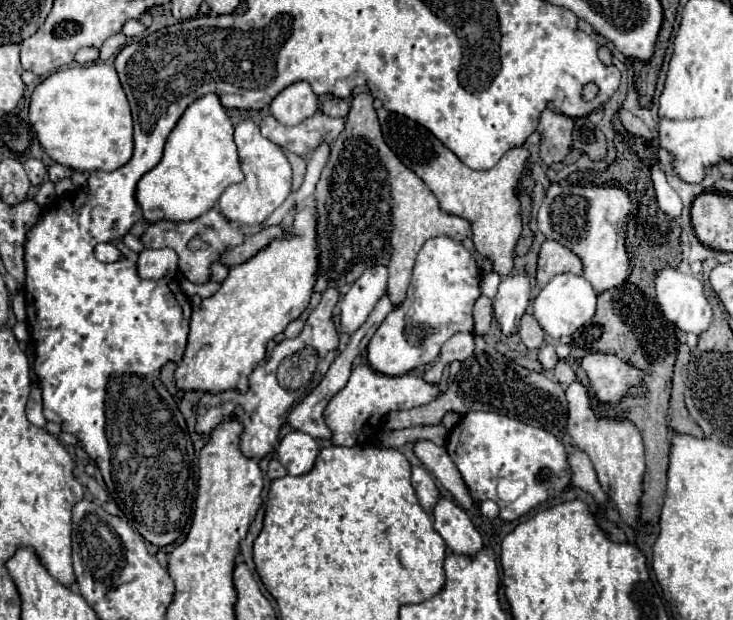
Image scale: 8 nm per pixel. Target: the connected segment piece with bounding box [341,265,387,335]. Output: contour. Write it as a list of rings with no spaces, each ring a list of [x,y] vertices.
[[[377,265],[367,269],[343,297],[341,331],[353,335],[369,317],[377,301],[387,291],[387,267]]]

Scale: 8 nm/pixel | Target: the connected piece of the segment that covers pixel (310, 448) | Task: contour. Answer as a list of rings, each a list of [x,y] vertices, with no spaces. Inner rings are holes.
[[[301,431],[287,433],[277,449],[279,461],[285,465],[289,475],[305,475],[313,469],[313,463],[319,455],[319,443]]]

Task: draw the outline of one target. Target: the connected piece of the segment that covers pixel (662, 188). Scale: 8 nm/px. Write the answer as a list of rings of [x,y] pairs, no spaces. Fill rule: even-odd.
[[[653,163],[653,165],[649,167],[649,171],[651,171],[651,179],[653,179],[653,187],[655,187],[655,195],[657,195],[659,207],[661,207],[667,215],[679,217],[683,205],[681,205],[679,195],[677,195],[677,193],[671,189],[671,185],[667,183],[667,177],[665,177],[663,169],[661,169],[657,163]]]

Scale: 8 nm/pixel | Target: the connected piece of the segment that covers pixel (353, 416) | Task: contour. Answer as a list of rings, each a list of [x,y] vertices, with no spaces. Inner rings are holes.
[[[359,365],[353,369],[349,383],[339,393],[335,393],[335,397],[327,403],[327,407],[323,411],[325,423],[333,431],[331,443],[345,445],[345,447],[369,443],[367,439],[377,435],[377,431],[379,431],[377,427],[379,427],[381,419],[387,415],[387,411],[413,409],[417,405],[431,403],[437,395],[439,395],[439,385],[427,383],[423,379],[423,375],[405,373],[399,377],[389,377],[389,375],[373,371],[369,365]],[[363,425],[365,425],[365,435],[363,435]]]

